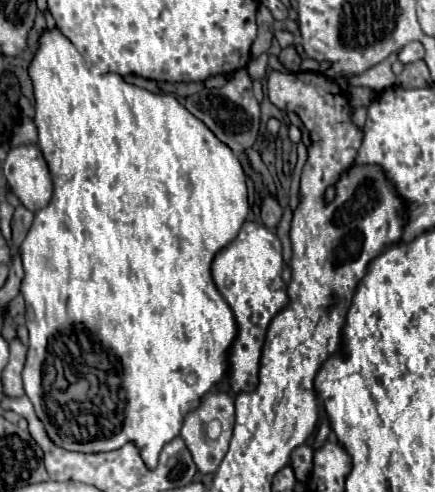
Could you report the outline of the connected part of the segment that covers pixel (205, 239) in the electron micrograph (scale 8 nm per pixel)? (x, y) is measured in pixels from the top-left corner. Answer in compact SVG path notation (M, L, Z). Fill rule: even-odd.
M55 27L47 29L39 37L39 49L33 55L29 63L29 77L33 81L33 95L35 95L35 127L39 131L39 149L43 151L43 157L49 165L51 177L53 177L53 197L49 205L35 213L33 225L25 237L25 241L19 247L25 277L21 285L21 295L25 297L25 319L29 329L29 351L27 351L27 363L23 369L23 385L25 393L35 405L37 417L41 421L47 421L49 437L69 449L69 451L83 451L83 453L95 453L95 451L113 451L123 447L127 441L135 441L135 445L141 449L141 457L147 467L155 467L159 453L165 443L169 443L173 437L179 435L183 417L193 411L201 397L221 379L227 375L227 353L229 347L237 335L237 325L233 319L233 313L219 291L215 291L215 283L211 279L211 261L215 253L219 253L225 245L229 245L235 235L239 233L247 213L247 185L245 185L245 173L239 163L239 159L233 155L229 147L223 147L195 115L191 115L173 95L167 93L151 93L147 89L135 87L127 83L117 73L107 73L101 77L93 77L79 55L79 51L73 47L73 43ZM77 363L77 383L69 387L53 387L57 381L53 373L59 373L61 369L43 371L43 367L57 367ZM101 367L107 367L107 385L105 375L101 375Z

